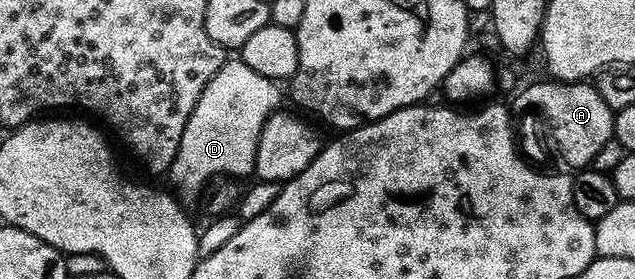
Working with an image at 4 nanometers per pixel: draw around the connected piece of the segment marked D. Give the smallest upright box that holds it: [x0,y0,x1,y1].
[170,61,281,191]

